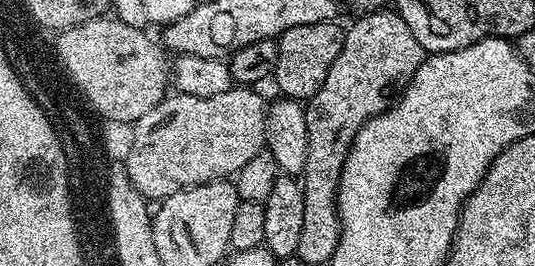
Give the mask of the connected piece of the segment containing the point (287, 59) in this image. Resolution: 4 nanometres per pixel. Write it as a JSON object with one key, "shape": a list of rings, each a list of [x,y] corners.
{"shape":[[[337,23],[313,24],[312,26],[292,26],[292,30],[284,30],[282,35],[277,37],[278,53],[276,54],[276,70],[274,71],[273,83],[278,83],[278,88],[283,97],[287,100],[309,102],[324,86],[324,78],[328,78],[328,70],[332,70],[332,62],[336,62],[336,54],[342,49],[343,29]]]}

